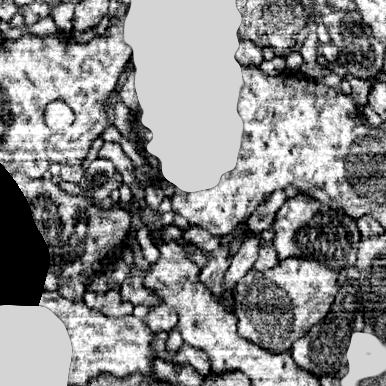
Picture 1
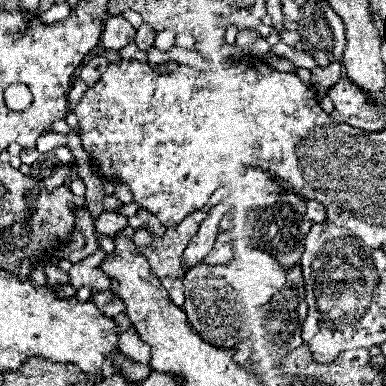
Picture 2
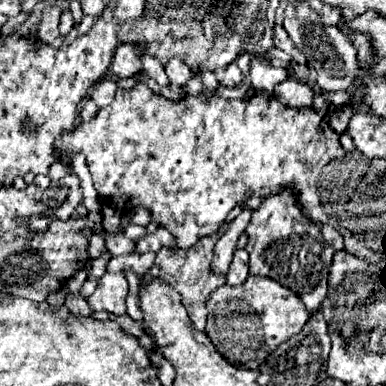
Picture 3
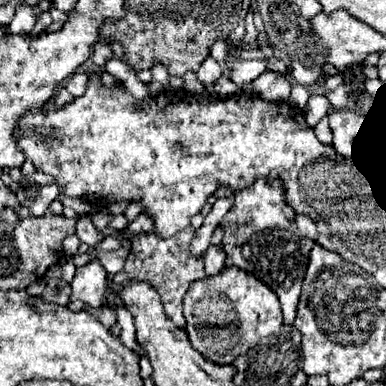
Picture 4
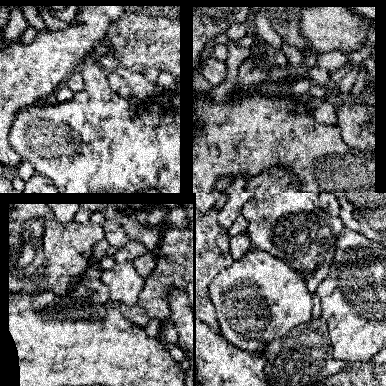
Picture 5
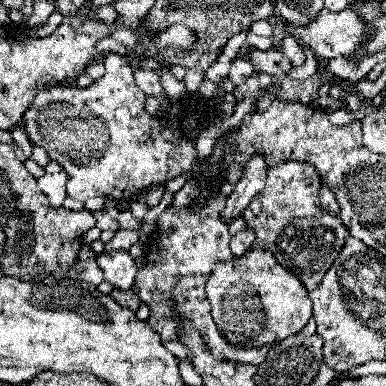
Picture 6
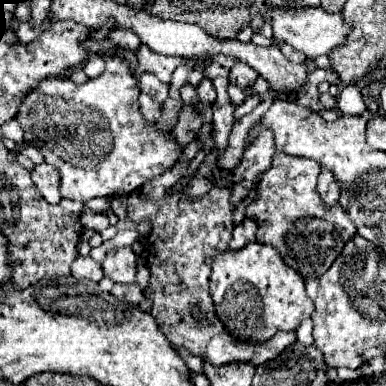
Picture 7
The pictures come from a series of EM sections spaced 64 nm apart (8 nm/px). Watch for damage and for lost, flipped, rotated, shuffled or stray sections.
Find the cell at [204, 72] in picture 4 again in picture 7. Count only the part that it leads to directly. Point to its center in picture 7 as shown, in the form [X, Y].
[242, 75]

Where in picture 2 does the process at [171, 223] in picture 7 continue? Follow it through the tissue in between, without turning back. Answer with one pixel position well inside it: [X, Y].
[165, 256]

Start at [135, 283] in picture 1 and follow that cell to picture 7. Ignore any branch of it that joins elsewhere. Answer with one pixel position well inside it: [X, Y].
[120, 265]

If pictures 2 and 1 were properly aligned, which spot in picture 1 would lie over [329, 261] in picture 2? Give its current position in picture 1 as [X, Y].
[384, 268]

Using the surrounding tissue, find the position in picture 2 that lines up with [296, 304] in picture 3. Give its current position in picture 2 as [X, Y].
[275, 269]

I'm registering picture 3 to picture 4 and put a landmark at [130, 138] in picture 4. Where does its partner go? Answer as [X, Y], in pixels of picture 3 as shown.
[154, 144]

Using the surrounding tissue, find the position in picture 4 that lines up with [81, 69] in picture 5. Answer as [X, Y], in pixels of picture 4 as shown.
[80, 69]

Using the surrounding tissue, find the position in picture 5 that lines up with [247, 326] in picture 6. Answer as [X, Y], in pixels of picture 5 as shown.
[251, 321]

